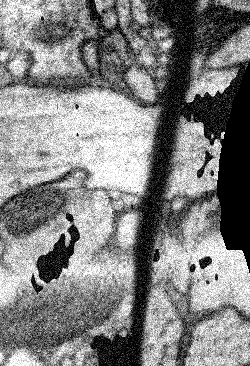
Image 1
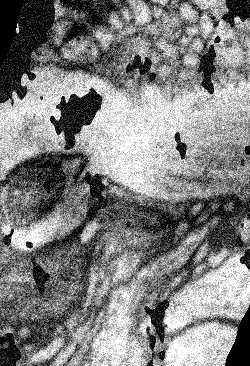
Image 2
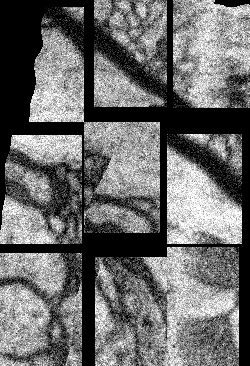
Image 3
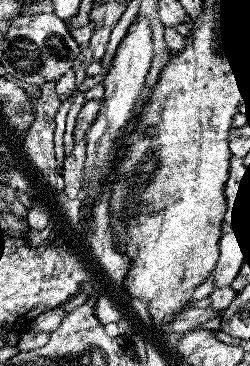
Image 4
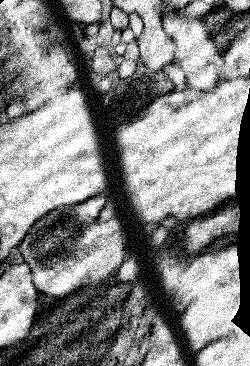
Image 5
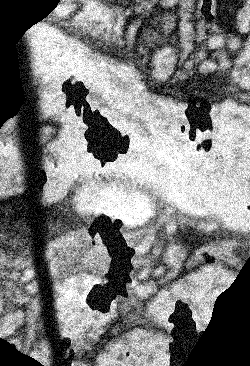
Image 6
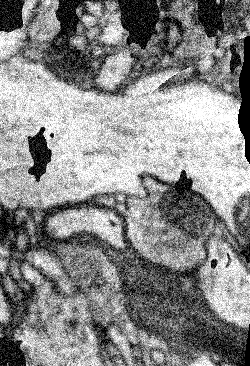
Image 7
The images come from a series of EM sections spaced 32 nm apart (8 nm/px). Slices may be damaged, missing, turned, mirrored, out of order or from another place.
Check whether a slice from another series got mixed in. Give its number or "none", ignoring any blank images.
4

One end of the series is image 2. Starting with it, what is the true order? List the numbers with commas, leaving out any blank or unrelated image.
2, 5, 3, 7, 1, 6

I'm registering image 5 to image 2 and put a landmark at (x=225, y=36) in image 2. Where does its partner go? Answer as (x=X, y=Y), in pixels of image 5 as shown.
(x=153, y=30)

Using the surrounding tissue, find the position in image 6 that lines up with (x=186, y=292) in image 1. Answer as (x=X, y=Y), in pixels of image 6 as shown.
(x=140, y=298)

